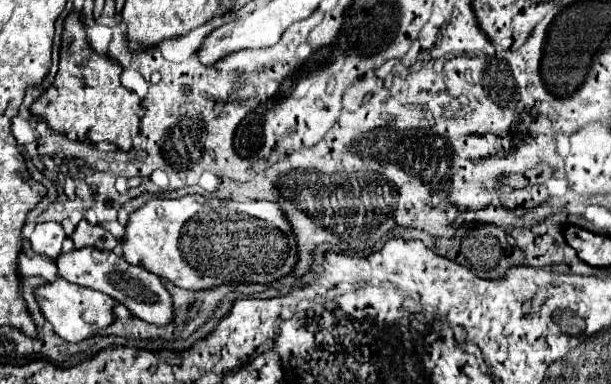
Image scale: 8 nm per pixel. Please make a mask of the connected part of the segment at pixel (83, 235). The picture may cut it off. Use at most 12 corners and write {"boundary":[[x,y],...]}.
{"boundary":[[79,221],[71,239],[77,249],[117,247],[117,239],[99,225]]}

